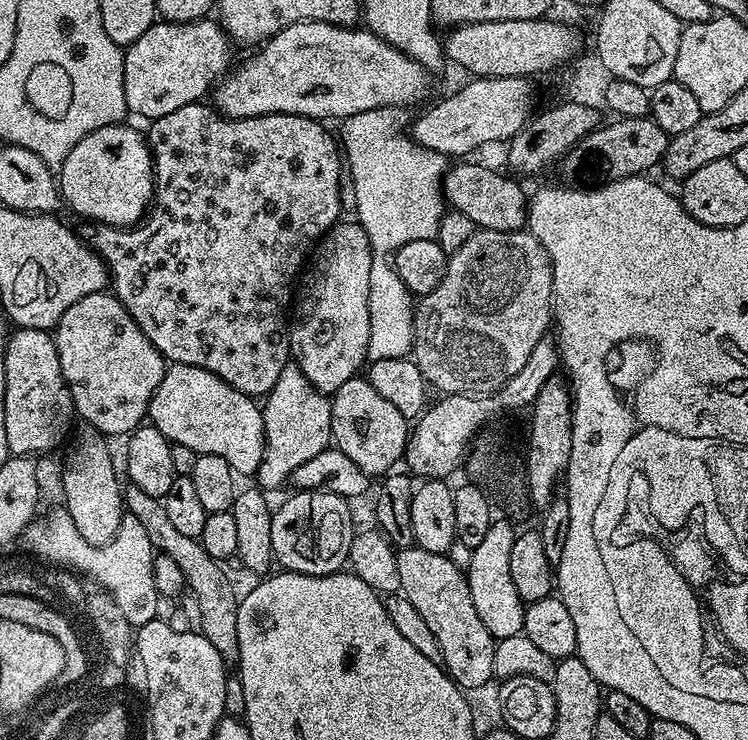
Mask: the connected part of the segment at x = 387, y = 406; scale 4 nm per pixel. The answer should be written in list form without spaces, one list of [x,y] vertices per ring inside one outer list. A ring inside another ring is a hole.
[[[353,378],[331,393],[328,427],[331,443],[360,466],[369,478],[380,478],[391,473],[405,459],[410,421],[389,399],[382,398],[367,378]]]

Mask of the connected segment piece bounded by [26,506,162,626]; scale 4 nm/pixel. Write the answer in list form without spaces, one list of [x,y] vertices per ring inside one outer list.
[[[58,506],[45,520],[40,518],[28,525],[27,540],[28,548],[34,555],[41,556],[52,564],[60,564],[56,566],[63,566],[76,574],[86,570],[91,576],[102,577],[104,584],[109,584],[108,588],[117,593],[115,601],[130,625],[139,626],[157,619],[156,607],[162,602],[162,596],[156,590],[152,574],[154,549],[138,518],[125,515],[116,536],[106,545],[93,547],[86,538],[80,536],[67,509]]]

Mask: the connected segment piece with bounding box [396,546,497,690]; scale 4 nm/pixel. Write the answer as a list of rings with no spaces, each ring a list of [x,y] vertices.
[[[418,547],[401,548],[398,558],[400,592],[422,614],[426,626],[430,626],[434,638],[438,638],[438,650],[443,667],[459,688],[480,688],[493,679],[495,638],[482,626],[478,610],[474,610],[474,598],[470,598],[470,586],[463,567],[460,568],[448,554],[434,554]]]

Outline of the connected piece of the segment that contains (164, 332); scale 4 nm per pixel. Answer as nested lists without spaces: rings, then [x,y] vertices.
[[[204,102],[182,106],[162,118],[151,121],[146,128],[148,149],[152,152],[152,171],[156,191],[152,203],[139,224],[130,228],[115,228],[109,224],[93,223],[86,235],[87,243],[104,259],[110,277],[110,288],[126,306],[130,318],[138,322],[142,334],[150,338],[154,347],[162,353],[165,361],[186,366],[198,366],[210,370],[222,382],[234,386],[242,394],[253,398],[267,397],[278,382],[278,376],[290,363],[288,330],[290,327],[290,305],[294,300],[294,281],[305,267],[314,245],[341,219],[340,216],[340,172],[342,176],[342,152],[335,135],[327,132],[325,125],[308,116],[270,114],[254,118],[231,120]]]

